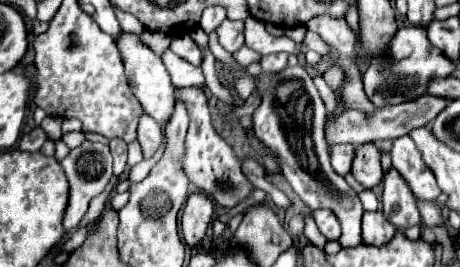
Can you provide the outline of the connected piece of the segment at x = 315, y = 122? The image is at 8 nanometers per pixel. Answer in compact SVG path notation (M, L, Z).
M253 63L245 73L257 79L255 91L261 97L261 105L253 113L255 135L279 157L285 179L309 209L331 209L337 215L343 229L339 237L341 247L357 247L361 243L363 205L357 193L329 163L329 149L325 147L325 105L313 79L303 65L285 67L279 75L269 75L261 71L259 63Z

